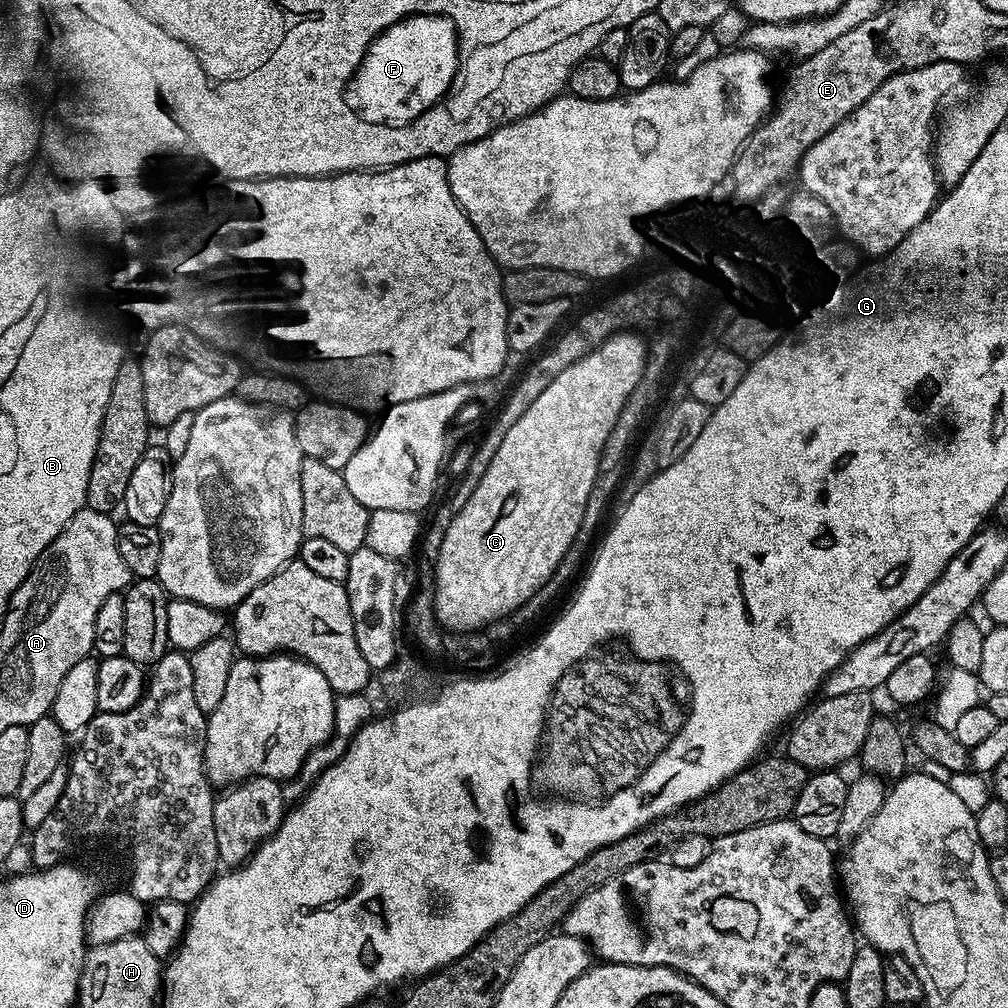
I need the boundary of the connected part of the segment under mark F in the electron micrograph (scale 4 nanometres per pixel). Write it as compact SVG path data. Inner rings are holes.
M410 15L385 27L371 41L368 52L352 76L353 89L372 88L371 107L394 108L436 101L442 91L443 74L455 76L460 68L460 39L454 22L437 15Z

